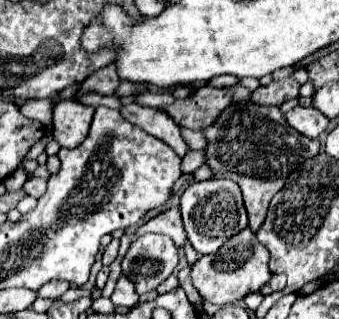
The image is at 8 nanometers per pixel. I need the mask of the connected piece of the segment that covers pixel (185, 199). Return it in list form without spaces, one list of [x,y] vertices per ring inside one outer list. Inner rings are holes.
[[[208,179],[200,183],[190,183],[190,187],[180,197],[180,211],[188,241],[200,255],[216,253],[232,235],[240,233],[248,225],[242,193],[238,185],[230,179]]]

